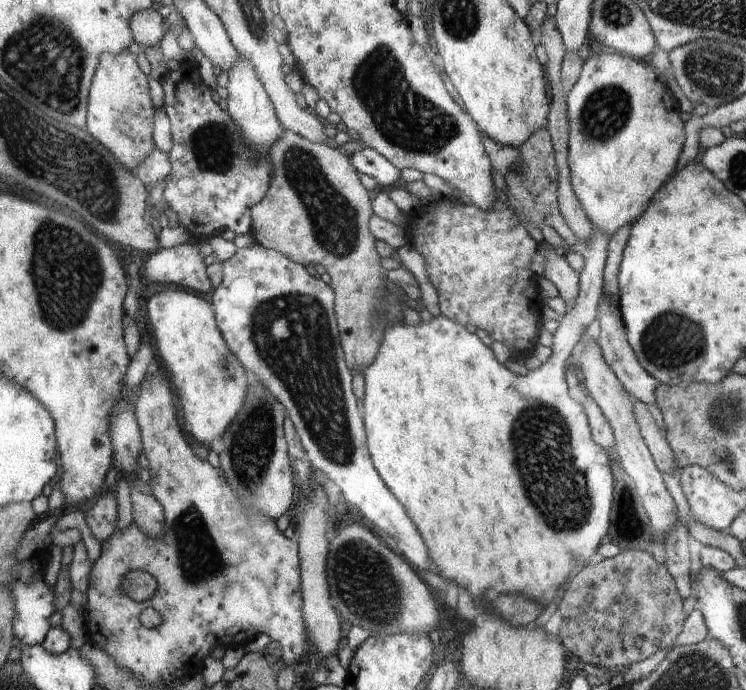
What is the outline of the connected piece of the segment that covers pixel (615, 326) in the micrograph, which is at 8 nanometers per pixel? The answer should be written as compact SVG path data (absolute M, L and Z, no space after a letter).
M601 297L597 310L595 320L598 320L598 326L600 326L600 336L598 336L597 344L603 353L604 361L610 366L614 375L632 397L641 401L644 405L648 403L656 404L654 397L656 388L654 386L656 386L657 381L638 363L636 354L630 347L619 306L615 305L610 299Z

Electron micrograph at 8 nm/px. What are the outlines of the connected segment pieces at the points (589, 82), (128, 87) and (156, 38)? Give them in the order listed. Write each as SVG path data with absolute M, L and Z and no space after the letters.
M591 54L567 98L569 119L568 165L572 189L592 228L612 236L622 226L634 224L652 198L674 174L685 142L680 105L648 65L628 55Z
M126 51L118 55L105 53L100 56L100 59L96 74L92 78L92 88L90 88L88 108L86 108L88 110L86 128L127 170L134 172L138 163L155 149L151 138L155 107L149 96L149 80L138 67L135 56Z
M153 9L144 10L132 16L130 29L134 41L144 48L158 47L168 32L164 28L163 17Z

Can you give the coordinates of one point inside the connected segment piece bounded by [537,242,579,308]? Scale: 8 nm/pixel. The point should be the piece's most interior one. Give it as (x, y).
(556, 269)

